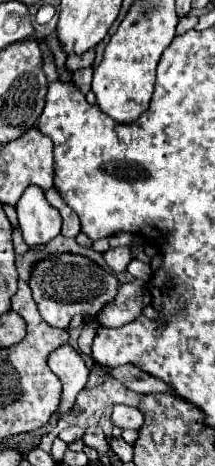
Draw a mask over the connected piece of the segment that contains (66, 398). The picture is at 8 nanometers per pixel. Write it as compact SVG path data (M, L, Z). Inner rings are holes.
M62 345L50 355L50 369L62 381L62 401L60 415L72 411L76 395L84 389L88 379L88 367L84 365L80 353L70 345Z

